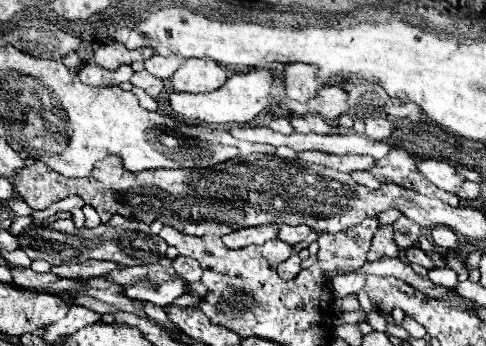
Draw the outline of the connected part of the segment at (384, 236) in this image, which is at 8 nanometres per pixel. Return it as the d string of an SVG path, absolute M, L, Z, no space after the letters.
M379 226L373 242L371 242L371 250L367 254L369 260L379 260L383 256L399 256L399 248L393 242L393 226Z

